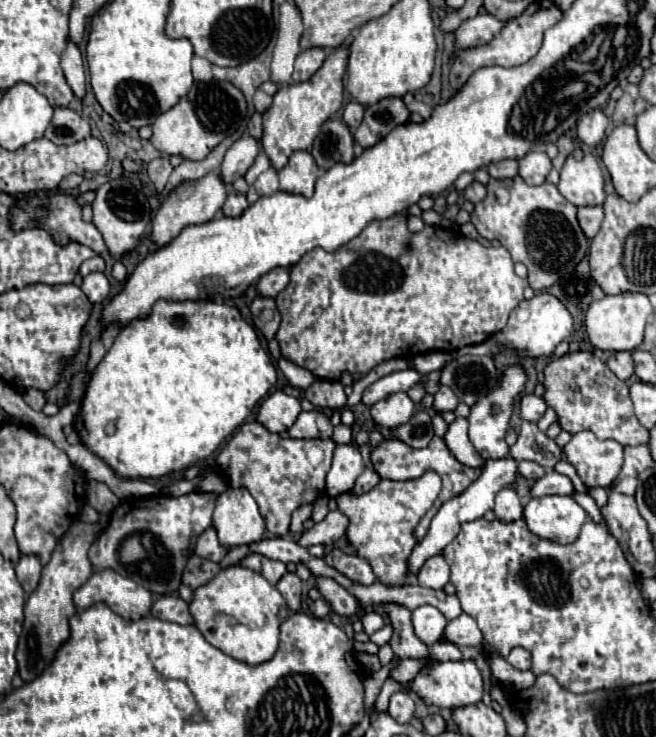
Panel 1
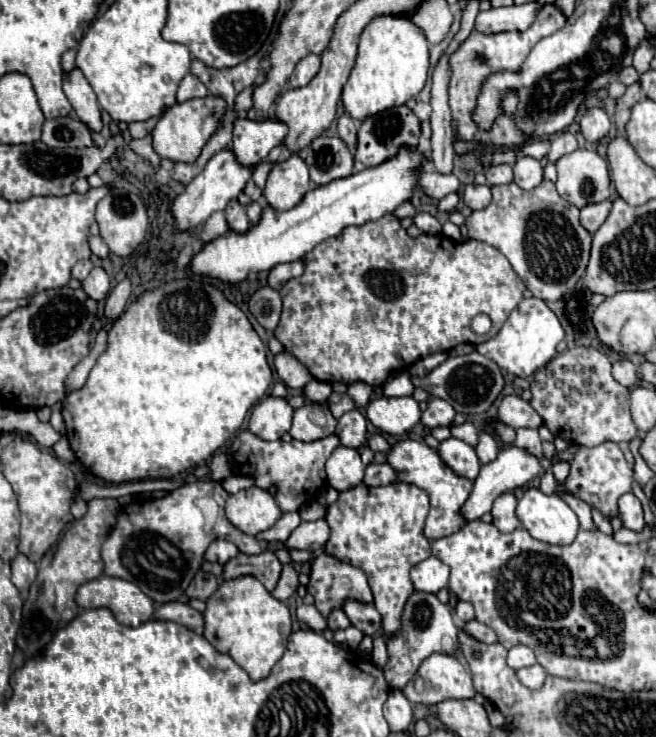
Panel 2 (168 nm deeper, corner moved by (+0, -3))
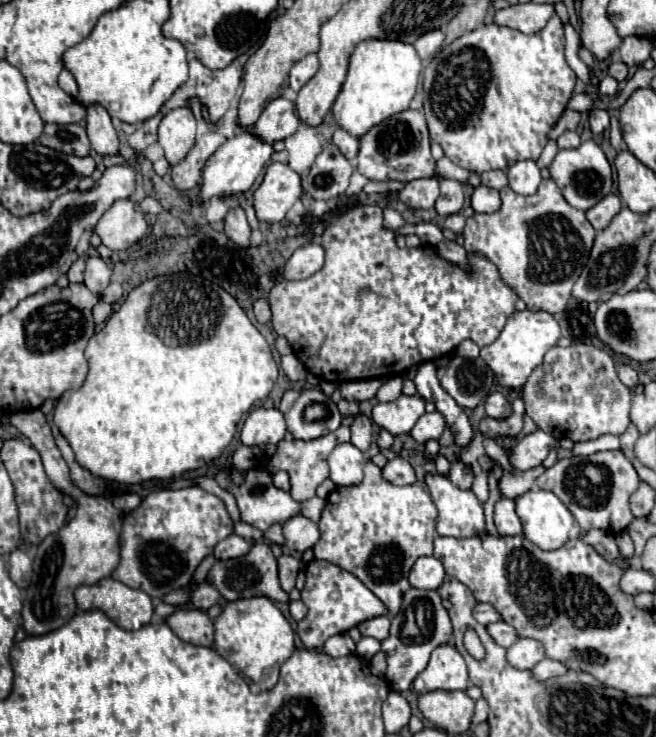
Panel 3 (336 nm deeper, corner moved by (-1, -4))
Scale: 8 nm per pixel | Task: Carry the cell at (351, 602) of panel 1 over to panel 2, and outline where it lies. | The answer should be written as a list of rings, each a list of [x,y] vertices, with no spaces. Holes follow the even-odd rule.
[[[347,598],[343,602],[343,612],[351,620],[351,624],[359,628],[361,632],[365,632],[367,636],[373,636],[381,630],[381,616],[373,604],[365,604],[365,602]]]

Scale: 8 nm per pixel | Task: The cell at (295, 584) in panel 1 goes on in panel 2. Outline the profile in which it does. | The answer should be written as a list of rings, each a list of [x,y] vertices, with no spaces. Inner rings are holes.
[[[283,566],[283,572],[281,572],[281,578],[277,582],[277,588],[271,592],[275,598],[279,600],[287,600],[299,586],[299,576],[297,572],[293,570],[293,566]]]

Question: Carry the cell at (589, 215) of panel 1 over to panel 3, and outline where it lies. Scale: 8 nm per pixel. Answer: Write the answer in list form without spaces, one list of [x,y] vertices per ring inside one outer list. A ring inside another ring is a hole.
[[[606,195],[602,201],[598,201],[592,209],[586,211],[588,221],[596,231],[602,231],[608,227],[608,223],[614,219],[614,215],[622,209],[622,201],[618,195]]]

